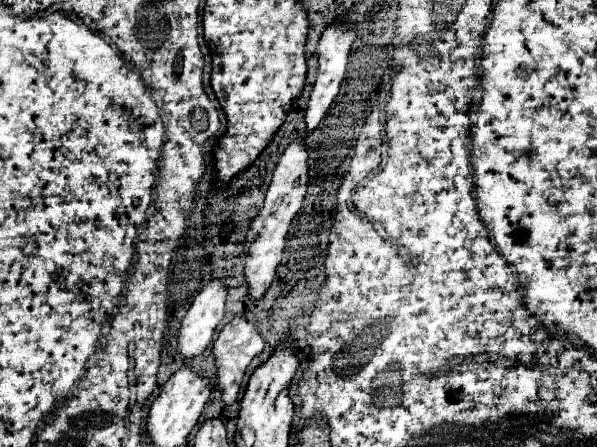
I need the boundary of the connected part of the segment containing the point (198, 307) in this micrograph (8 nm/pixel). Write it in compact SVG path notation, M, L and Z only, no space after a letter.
M221 280L209 282L197 294L177 334L177 352L183 358L193 358L209 346L217 324L223 320L225 298L227 290L223 288Z

